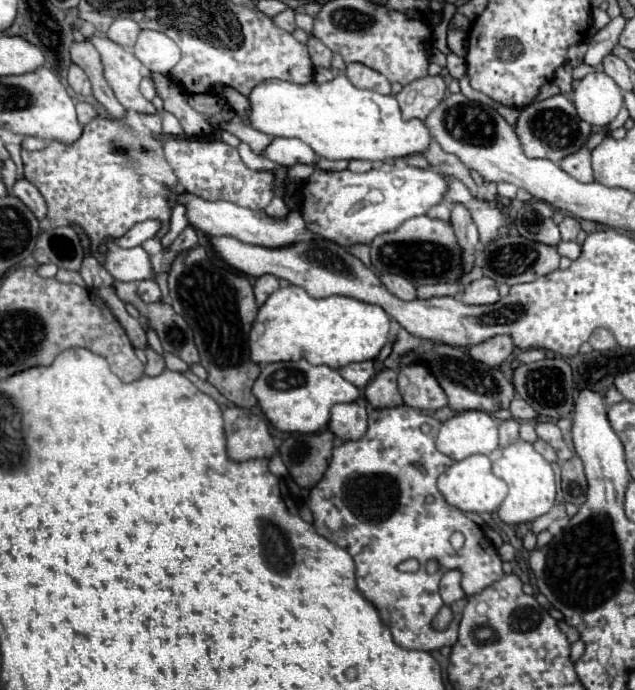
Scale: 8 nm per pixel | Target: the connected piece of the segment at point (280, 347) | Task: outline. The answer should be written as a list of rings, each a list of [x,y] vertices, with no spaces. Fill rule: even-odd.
[[[285,286],[275,290],[253,322],[249,334],[251,360],[255,364],[301,360],[307,352],[309,364],[325,364],[343,368],[351,362],[373,360],[389,340],[389,316],[381,306],[359,302],[347,296],[311,298],[299,286]]]

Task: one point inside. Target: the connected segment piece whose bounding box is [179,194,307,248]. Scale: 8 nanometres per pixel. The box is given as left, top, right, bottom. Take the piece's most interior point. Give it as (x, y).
(220, 218)

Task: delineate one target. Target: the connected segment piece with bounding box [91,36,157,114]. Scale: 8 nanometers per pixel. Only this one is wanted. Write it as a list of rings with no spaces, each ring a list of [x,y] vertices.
[[[93,36],[91,40],[101,54],[105,78],[123,108],[139,114],[157,114],[153,102],[149,102],[139,90],[139,82],[143,78],[143,64],[133,56],[133,52],[111,42],[109,38]]]

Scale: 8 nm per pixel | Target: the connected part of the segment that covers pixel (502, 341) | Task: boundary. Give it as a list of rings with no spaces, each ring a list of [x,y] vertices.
[[[501,334],[501,336],[493,336],[481,344],[475,344],[469,348],[471,358],[481,360],[483,364],[489,366],[499,366],[503,360],[507,360],[511,354],[515,352],[515,344],[511,340],[511,336]]]

